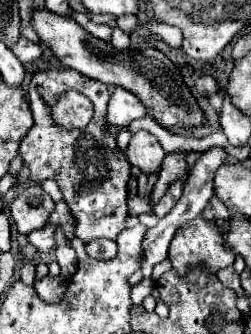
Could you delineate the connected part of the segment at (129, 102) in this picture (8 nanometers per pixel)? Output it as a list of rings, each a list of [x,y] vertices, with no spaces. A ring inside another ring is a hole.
[[[115,86],[111,90],[111,98],[109,98],[109,110],[107,110],[107,122],[111,126],[129,126],[133,120],[147,116],[147,110],[143,108],[143,104],[139,102],[137,96],[133,96],[131,92]]]

